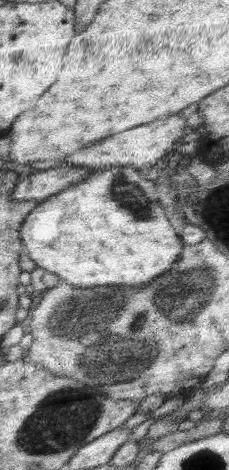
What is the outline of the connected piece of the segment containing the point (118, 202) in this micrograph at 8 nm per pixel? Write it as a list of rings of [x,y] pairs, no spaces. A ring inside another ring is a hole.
[[[112,166],[90,173],[87,179],[81,183],[59,192],[57,195],[48,197],[48,199],[39,203],[39,205],[26,217],[20,231],[20,239],[28,250],[28,257],[36,262],[36,266],[53,273],[57,280],[70,283],[78,287],[96,287],[96,286],[122,286],[128,289],[142,289],[146,287],[152,279],[160,277],[162,273],[170,271],[180,260],[185,244],[182,238],[176,234],[174,227],[166,217],[166,212],[159,203],[158,192],[155,185],[149,179],[145,179],[145,172],[132,166]]]

